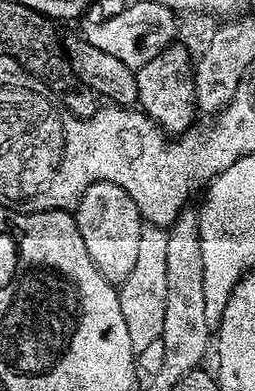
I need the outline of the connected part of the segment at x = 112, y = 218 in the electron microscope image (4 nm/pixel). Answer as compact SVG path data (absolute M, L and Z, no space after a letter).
M98 181L82 193L74 214L78 233L82 233L82 241L86 244L86 253L90 253L90 261L94 261L98 273L102 273L110 284L124 283L137 260L143 231L140 210L138 205L134 205L130 193L110 181Z

